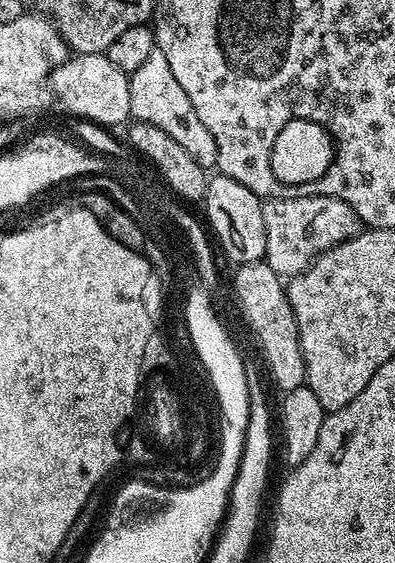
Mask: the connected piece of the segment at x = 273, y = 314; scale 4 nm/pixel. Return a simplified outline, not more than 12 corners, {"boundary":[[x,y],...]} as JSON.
{"boundary":[[241,265],[236,301],[280,391],[305,384],[282,278]]}

